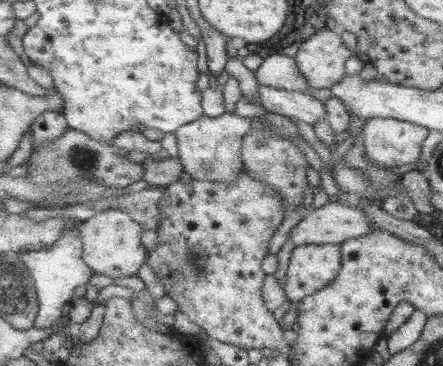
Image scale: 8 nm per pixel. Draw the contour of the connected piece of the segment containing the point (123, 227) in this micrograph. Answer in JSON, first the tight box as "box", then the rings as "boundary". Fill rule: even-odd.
{"box":[81,209,149,279],"boundary":[[[109,209],[87,220],[81,226],[82,240],[85,244],[85,259],[96,273],[114,279],[134,276],[149,262],[149,251],[142,242],[144,226],[124,210]]]}

